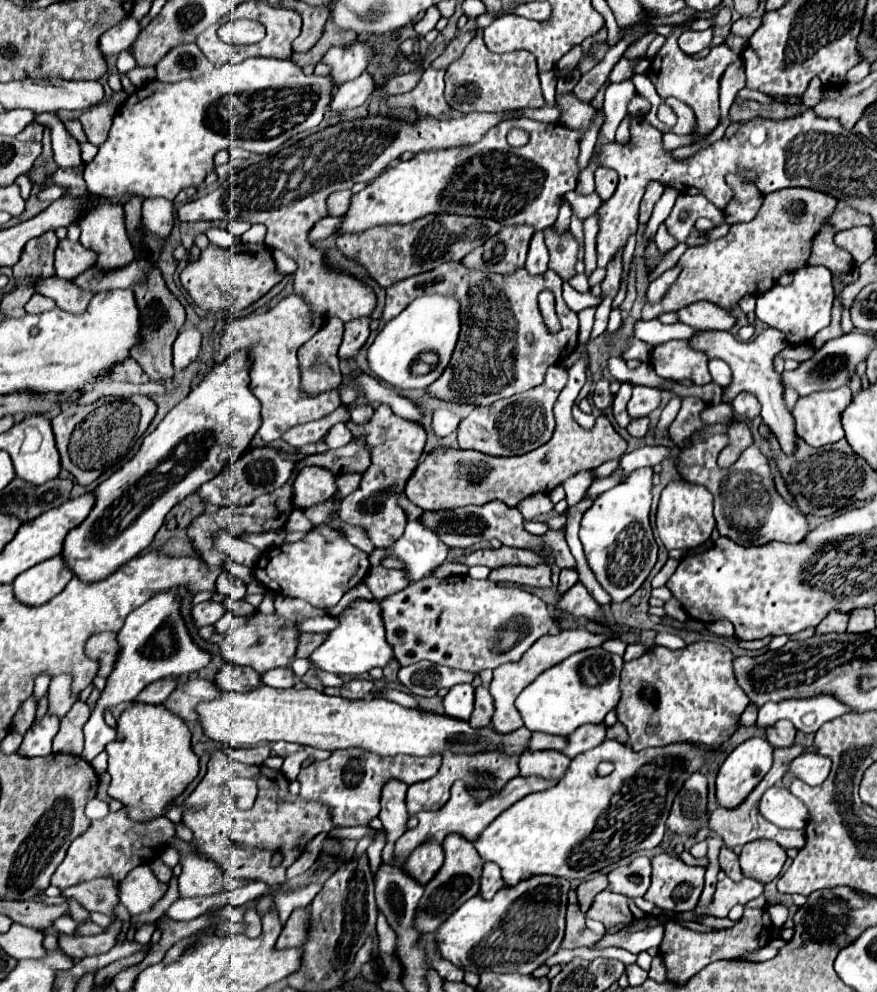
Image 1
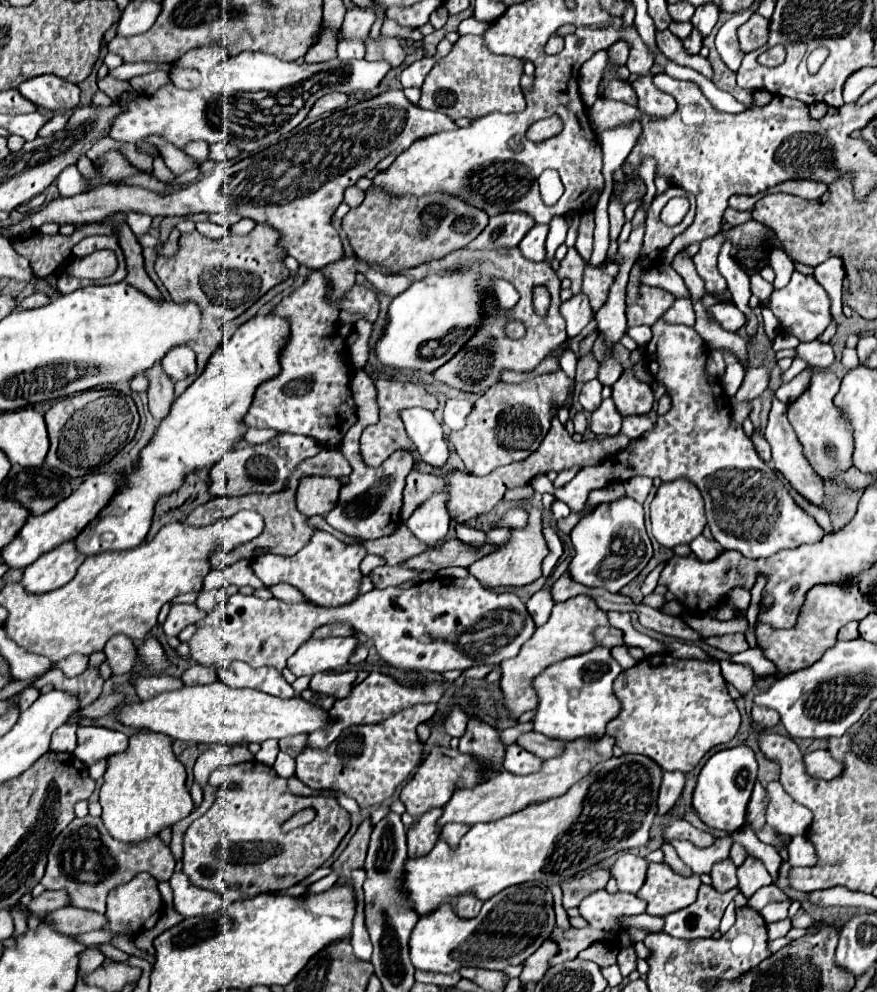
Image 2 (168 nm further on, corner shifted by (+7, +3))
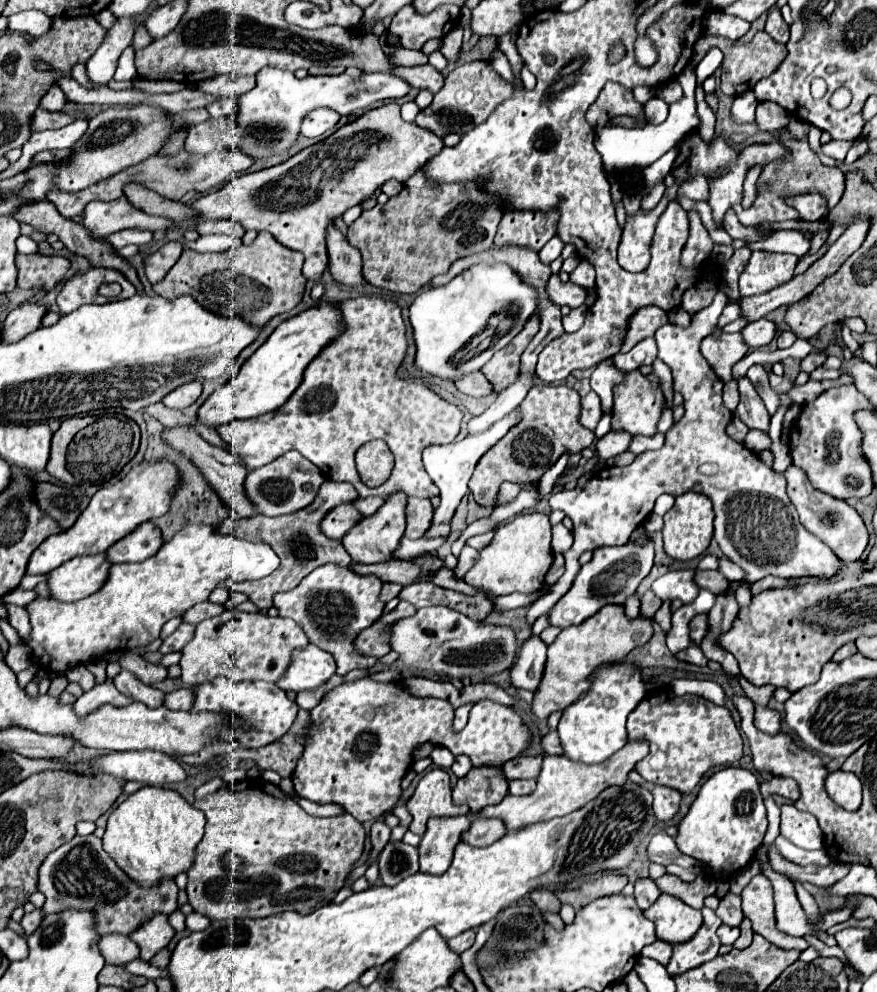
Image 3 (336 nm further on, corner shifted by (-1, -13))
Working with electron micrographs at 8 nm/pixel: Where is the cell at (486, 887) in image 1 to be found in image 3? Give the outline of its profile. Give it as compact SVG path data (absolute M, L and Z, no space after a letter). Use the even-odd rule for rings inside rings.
M466 930L466 932L462 932L460 936L450 938L450 940L448 940L448 946L450 946L454 952L464 952L464 950L468 950L468 948L474 944L474 938L476 938L476 932L474 932L474 930Z

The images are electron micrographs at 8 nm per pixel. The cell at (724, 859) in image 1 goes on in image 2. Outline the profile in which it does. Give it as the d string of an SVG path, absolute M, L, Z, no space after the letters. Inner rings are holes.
M722 860L714 866L712 870L712 886L716 892L728 892L732 888L736 888L738 878L736 878L736 866L732 864L732 860Z

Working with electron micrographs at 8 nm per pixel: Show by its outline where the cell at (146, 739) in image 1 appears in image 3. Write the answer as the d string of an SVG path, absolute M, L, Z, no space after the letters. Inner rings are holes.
M144 786L130 794L110 816L104 832L104 850L138 884L154 886L160 878L174 878L194 862L196 844L202 840L206 816L188 804L176 790Z

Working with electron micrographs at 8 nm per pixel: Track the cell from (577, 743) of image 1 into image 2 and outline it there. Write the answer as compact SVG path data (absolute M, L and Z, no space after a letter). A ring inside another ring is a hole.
M528 732L528 734L518 736L516 744L520 748L524 748L526 752L542 758L542 760L558 756L558 752L562 752L562 742L546 740L546 736L538 736L538 732Z

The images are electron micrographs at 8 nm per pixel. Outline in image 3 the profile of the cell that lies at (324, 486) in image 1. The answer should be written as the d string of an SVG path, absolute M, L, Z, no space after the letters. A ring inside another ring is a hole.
M340 504L338 508L332 508L324 516L320 528L322 528L322 534L326 534L328 538L340 540L360 518L362 514L352 504Z

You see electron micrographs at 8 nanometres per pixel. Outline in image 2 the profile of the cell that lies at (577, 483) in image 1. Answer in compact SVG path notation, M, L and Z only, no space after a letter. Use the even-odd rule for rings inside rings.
M658 318L652 324L652 340L646 346L646 362L652 376L662 382L668 388L668 394L672 398L672 408L656 418L656 426L644 434L642 438L630 442L622 452L616 456L610 456L602 464L586 466L582 468L572 482L568 482L562 488L554 488L554 484L542 474L532 480L532 488L538 492L548 492L554 498L566 502L570 506L572 514L580 514L586 508L588 494L592 490L604 488L606 482L624 482L632 476L648 476L648 478L660 478L662 482L670 482L674 478L686 478L698 486L706 500L706 518L708 526L712 530L712 536L716 542L722 544L724 550L736 550L744 558L768 558L780 550L786 548L798 548L802 544L814 544L820 542L824 536L824 530L818 526L818 522L806 514L796 500L790 496L788 488L776 478L776 472L758 458L752 440L744 434L742 428L738 428L730 420L730 400L726 398L726 392L716 376L706 374L706 358L708 348L698 336L694 328L680 326L680 324L668 324L662 318Z

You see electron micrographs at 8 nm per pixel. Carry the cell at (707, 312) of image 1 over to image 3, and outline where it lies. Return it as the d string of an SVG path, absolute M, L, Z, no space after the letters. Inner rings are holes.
M762 318L762 320L756 320L754 324L748 324L746 328L742 328L740 334L742 334L744 342L748 344L748 348L758 348L758 346L768 344L774 338L774 332L776 332L774 322Z

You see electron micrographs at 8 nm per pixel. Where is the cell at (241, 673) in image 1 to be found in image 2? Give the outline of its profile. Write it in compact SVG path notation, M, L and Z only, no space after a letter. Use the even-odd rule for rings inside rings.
M194 664L194 666L190 666L190 668L180 676L180 680L182 680L184 686L210 684L210 682L216 682L216 680L218 680L218 678L214 676L214 672L216 672L216 670L212 670L212 668L202 668L200 664Z

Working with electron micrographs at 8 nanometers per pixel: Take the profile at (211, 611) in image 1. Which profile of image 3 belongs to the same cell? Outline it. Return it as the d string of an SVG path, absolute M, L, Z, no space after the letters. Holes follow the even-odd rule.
M182 622L182 624L178 626L178 630L164 640L164 644L160 646L160 652L162 652L162 654L168 654L168 652L182 650L182 648L186 646L186 642L190 642L190 636L194 634L194 628L196 628L196 626Z

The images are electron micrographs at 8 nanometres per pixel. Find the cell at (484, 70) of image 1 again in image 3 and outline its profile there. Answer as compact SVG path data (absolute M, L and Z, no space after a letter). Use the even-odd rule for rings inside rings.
M474 60L474 62L466 62L458 68L454 68L446 78L444 78L444 86L440 88L440 92L434 96L432 104L422 110L416 118L416 124L422 128L432 130L438 136L446 136L450 132L456 134L466 134L470 132L476 124L482 124L492 112L494 108L498 108L498 104L502 104L504 100L510 100L510 96L514 96L516 88L514 84L506 82L490 64L490 60Z

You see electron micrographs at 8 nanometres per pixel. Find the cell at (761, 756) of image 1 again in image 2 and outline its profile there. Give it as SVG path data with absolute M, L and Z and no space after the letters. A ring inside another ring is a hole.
M736 746L716 752L708 758L704 768L700 770L694 794L692 794L692 808L698 818L714 830L736 832L746 824L746 806L752 796L752 788L756 782L756 756L748 746Z

